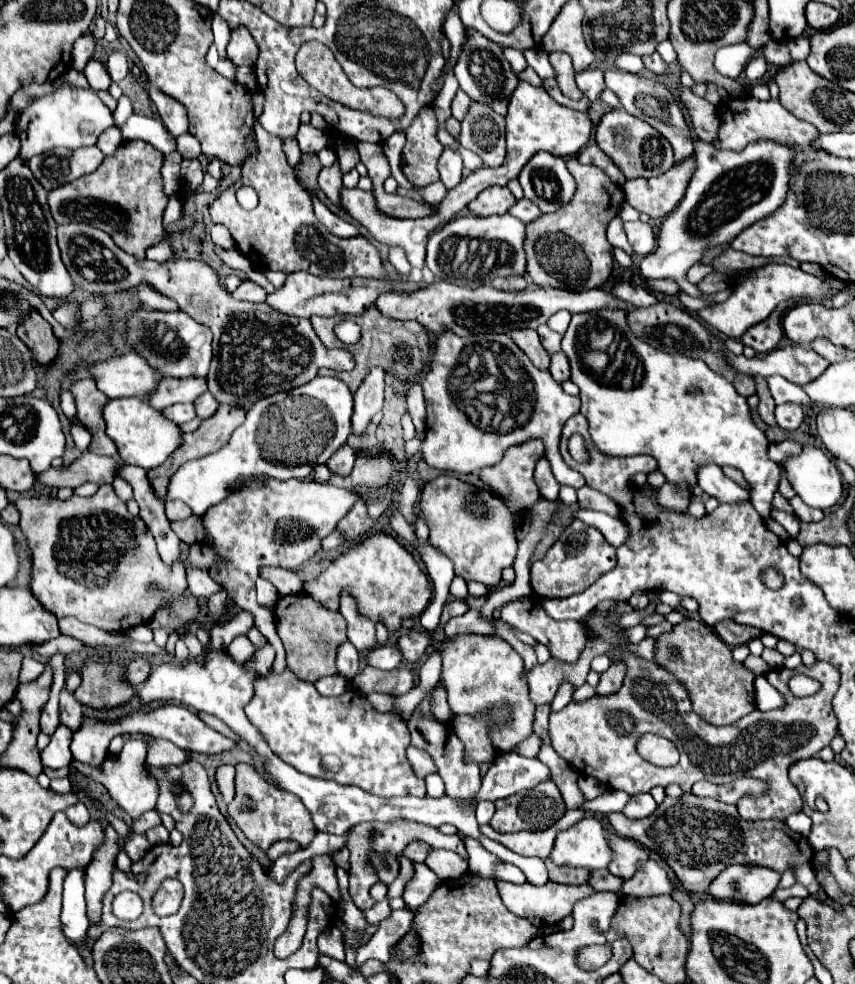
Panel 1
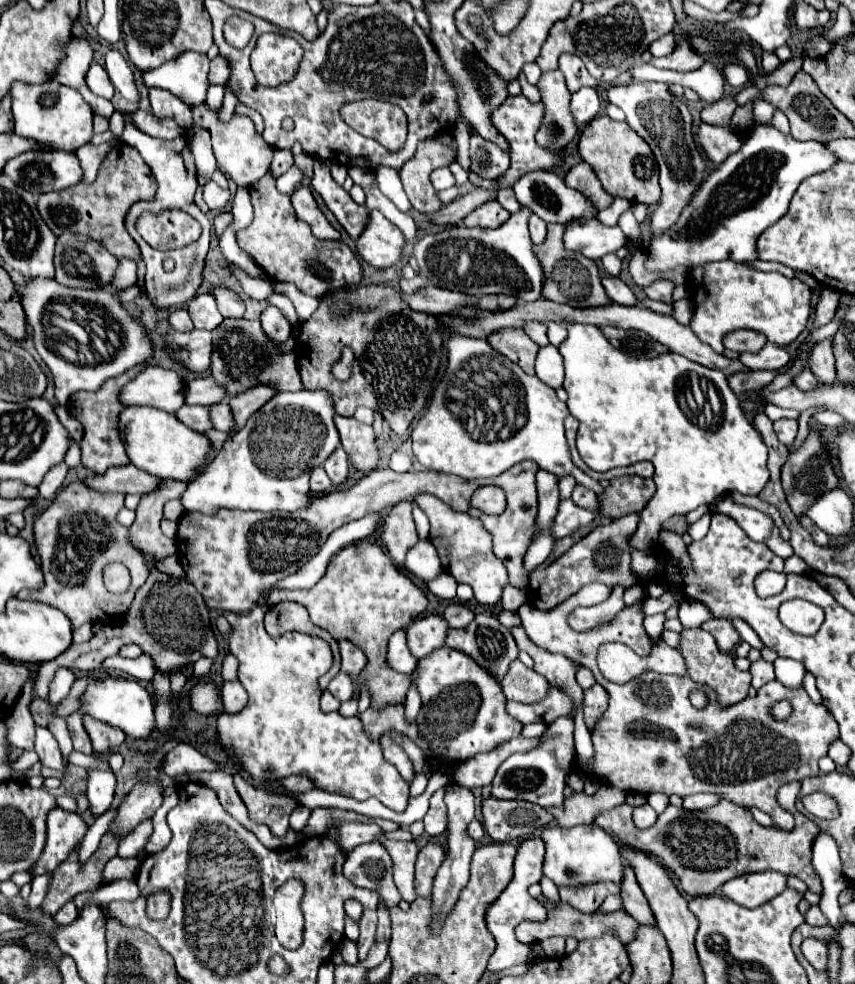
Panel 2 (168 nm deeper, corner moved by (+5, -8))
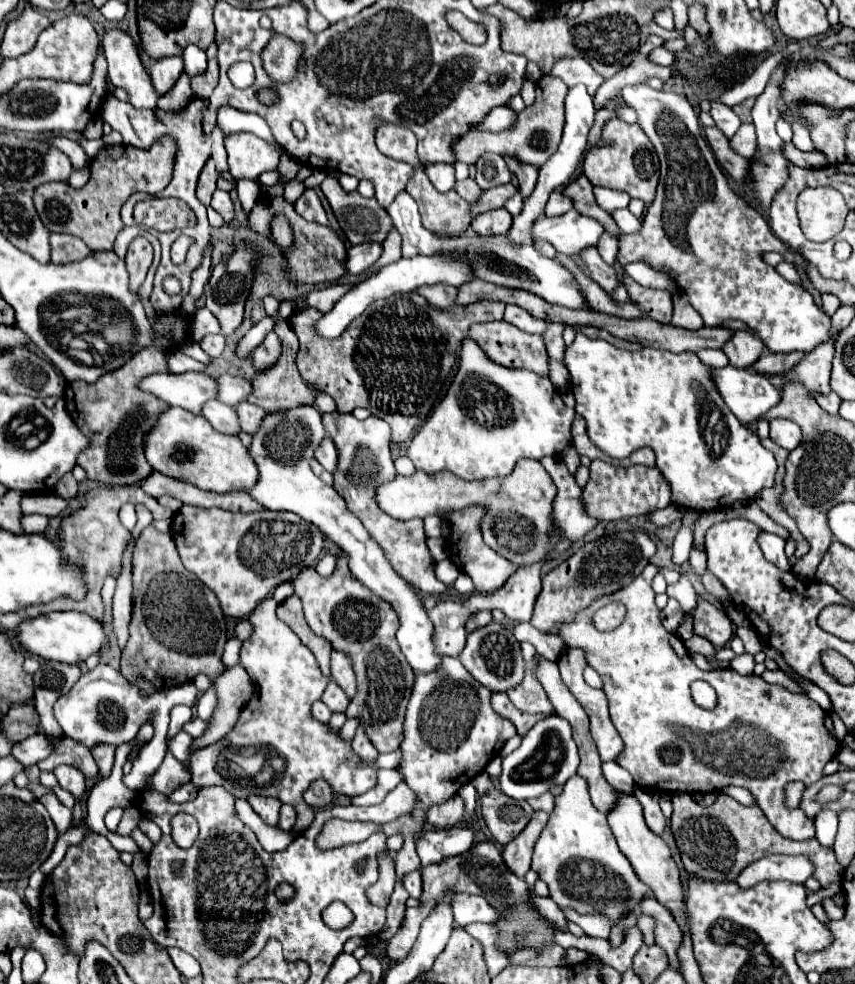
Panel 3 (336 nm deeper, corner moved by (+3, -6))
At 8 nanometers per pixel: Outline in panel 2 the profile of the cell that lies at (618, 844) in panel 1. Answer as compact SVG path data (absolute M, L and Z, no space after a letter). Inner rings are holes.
M624 865L624 877L620 883L620 897L624 901L624 909L640 923L640 925L656 925L650 905L636 881L636 873L630 865Z

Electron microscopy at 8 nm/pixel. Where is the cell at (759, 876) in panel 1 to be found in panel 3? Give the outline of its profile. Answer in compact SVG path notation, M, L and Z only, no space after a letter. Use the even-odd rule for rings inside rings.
M766 855L738 875L742 887L758 881L790 881L804 885L814 875L814 863L806 855Z

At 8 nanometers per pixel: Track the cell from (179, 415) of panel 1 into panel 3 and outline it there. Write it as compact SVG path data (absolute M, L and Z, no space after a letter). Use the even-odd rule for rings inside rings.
M214 399L214 401L208 401L202 409L202 415L214 425L214 429L222 431L222 433L228 433L228 435L238 435L242 433L240 429L240 419L236 415L236 409Z

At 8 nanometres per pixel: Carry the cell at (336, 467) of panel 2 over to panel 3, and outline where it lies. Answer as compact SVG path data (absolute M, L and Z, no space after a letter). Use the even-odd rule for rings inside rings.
M324 437L322 441L320 441L320 445L316 447L316 451L314 451L314 457L318 459L318 463L326 469L326 471L334 471L334 465L336 465L336 459L338 459L338 455L336 455L336 449L334 449L334 443L330 441L330 437Z

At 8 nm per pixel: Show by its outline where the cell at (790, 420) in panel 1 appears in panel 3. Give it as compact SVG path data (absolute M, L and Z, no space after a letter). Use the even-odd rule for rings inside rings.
M778 417L778 419L770 421L770 439L776 445L792 451L794 447L800 445L800 429L790 419L780 419Z

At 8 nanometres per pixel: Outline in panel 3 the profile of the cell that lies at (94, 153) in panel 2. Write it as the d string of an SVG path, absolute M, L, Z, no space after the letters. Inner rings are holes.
M80 169L80 171L74 171L70 177L68 177L68 185L72 185L74 189L80 189L88 183L88 177L90 177L90 171L88 169Z

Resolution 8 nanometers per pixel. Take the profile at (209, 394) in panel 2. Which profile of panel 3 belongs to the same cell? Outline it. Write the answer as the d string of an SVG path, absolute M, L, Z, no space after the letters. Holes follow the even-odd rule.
M232 375L218 377L218 399L226 401L226 405L238 405L240 401L246 401L250 393L252 383L248 379Z

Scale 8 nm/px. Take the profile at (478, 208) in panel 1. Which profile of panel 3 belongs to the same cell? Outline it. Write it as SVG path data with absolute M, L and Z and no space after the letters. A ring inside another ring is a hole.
M496 209L496 211L486 211L474 217L472 229L482 235L482 237L492 237L492 235L506 235L512 225L512 215L506 209Z

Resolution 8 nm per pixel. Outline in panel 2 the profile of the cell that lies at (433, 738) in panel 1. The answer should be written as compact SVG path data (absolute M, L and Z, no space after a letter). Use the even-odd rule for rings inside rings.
M450 783L446 789L446 795L444 795L444 801L448 807L448 853L446 853L446 859L434 877L432 897L434 897L434 911L436 913L448 913L452 909L452 905L456 903L460 891L464 889L464 883L468 883L470 859L472 859L472 851L476 849L476 841L468 835L468 823L474 819L474 811L476 811L472 791L464 785Z

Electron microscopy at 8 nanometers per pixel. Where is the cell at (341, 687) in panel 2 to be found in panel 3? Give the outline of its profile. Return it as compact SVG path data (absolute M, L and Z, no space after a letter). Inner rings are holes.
M334 681L328 683L324 695L322 695L322 703L332 711L332 713L344 713L346 705L350 703L346 693L342 693L342 689L338 689L338 685L334 685Z

